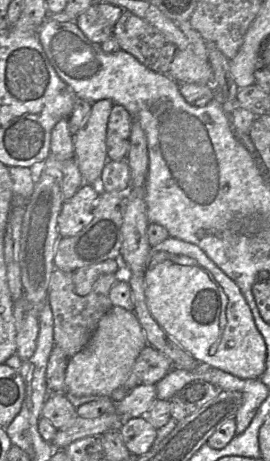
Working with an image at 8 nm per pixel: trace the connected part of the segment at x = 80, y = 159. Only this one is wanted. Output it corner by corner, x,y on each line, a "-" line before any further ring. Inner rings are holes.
102,99
92,103
81,128
73,135
74,159
86,184
98,185
107,157
107,126
114,103

